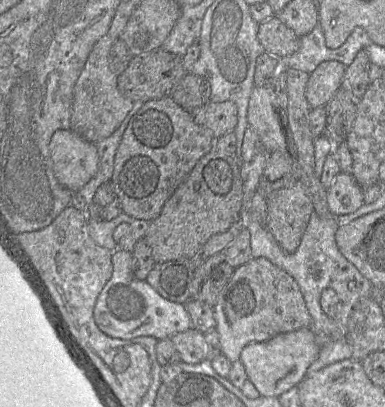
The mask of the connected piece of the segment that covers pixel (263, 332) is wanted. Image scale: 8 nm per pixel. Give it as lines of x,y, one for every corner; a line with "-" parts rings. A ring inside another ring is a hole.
264,257
252,258
234,269
213,310
221,352
231,363
239,360
246,345
308,328
312,322
296,280

